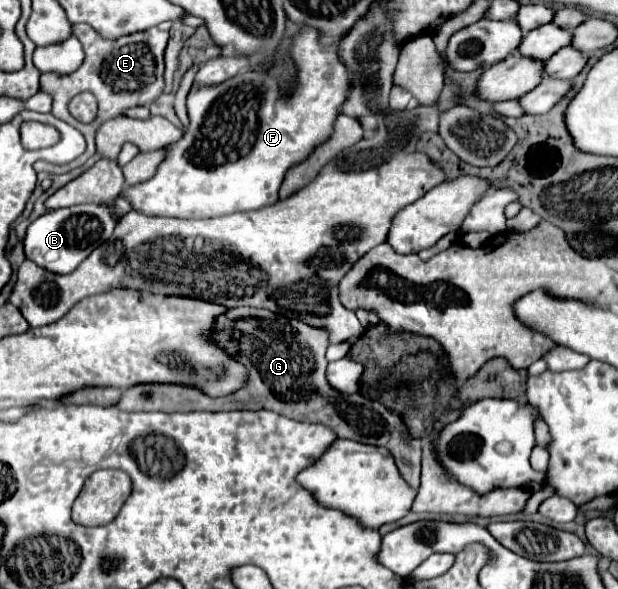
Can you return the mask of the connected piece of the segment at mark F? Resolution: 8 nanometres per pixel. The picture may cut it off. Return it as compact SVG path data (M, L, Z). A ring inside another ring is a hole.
M304 27L300 35L296 35L292 57L300 75L296 91L290 99L280 97L278 83L266 71L246 71L222 85L192 89L188 93L190 125L186 127L182 139L164 147L166 157L158 165L158 171L152 179L122 191L122 197L132 205L132 209L154 217L206 219L276 203L286 169L306 159L314 145L330 137L334 119L340 115L340 105L352 87L348 69L336 57L336 45L328 49L320 47L318 33L310 31L310 27Z

